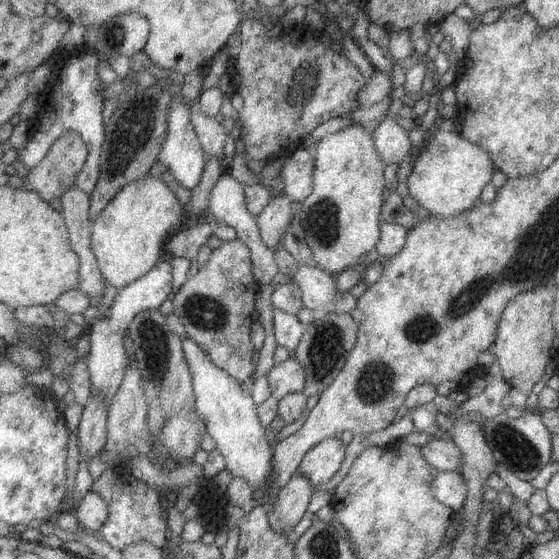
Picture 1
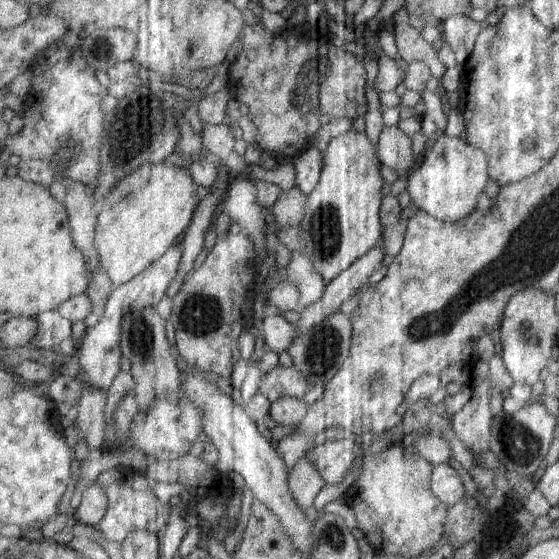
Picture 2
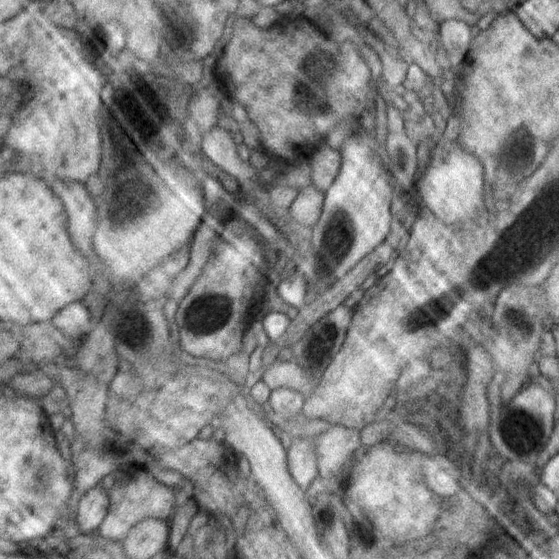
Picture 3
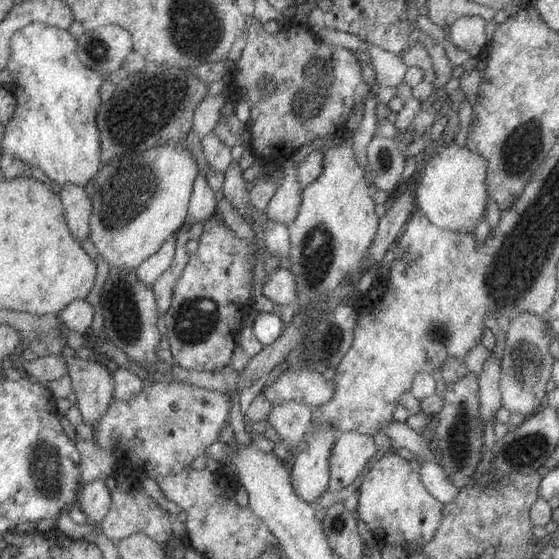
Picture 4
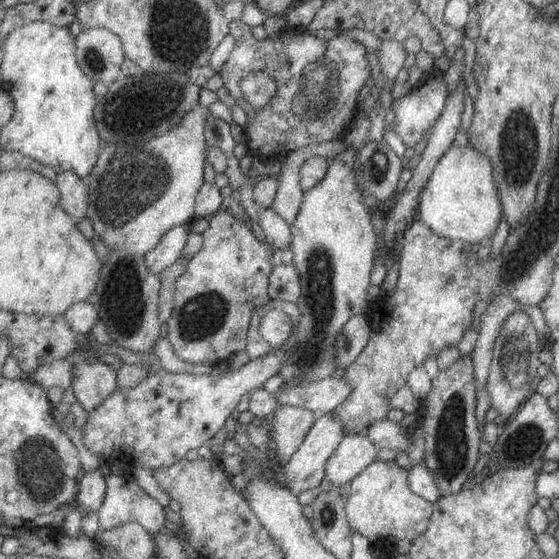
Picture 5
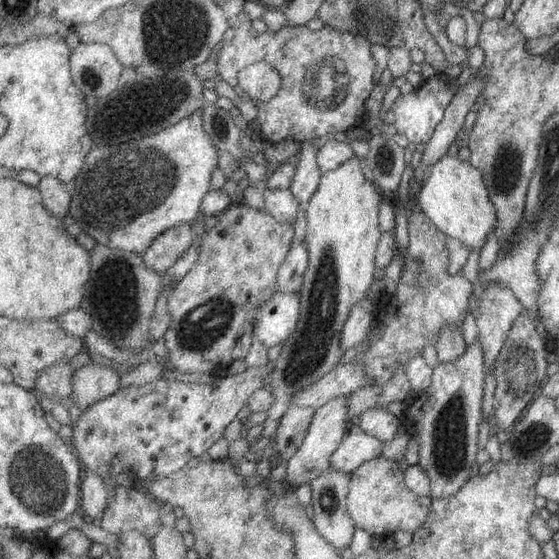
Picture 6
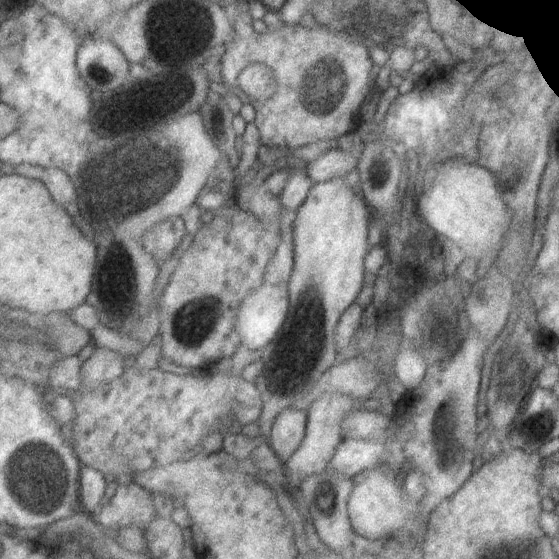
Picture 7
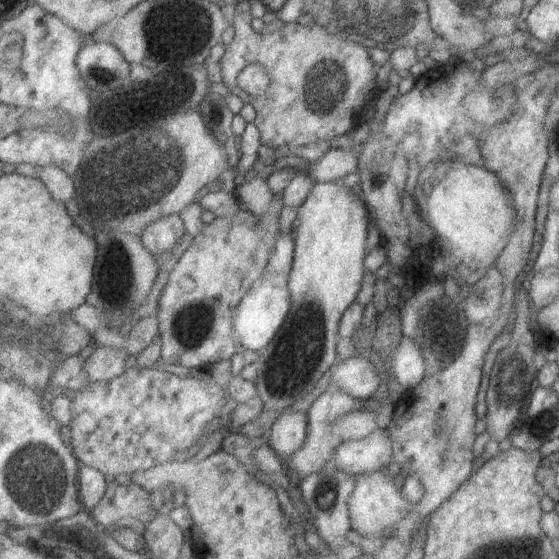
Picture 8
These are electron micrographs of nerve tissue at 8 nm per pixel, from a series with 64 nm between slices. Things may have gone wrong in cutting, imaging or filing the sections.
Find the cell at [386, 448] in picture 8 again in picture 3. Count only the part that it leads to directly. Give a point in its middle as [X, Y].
[333, 447]

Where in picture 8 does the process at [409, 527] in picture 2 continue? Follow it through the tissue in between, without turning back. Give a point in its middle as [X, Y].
[376, 504]

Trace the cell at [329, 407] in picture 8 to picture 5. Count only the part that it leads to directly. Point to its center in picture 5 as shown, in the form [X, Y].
[306, 470]

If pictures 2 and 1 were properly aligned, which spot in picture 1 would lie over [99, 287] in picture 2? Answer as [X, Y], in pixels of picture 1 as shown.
[99, 284]

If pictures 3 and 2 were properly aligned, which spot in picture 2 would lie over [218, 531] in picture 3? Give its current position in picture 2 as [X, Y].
[210, 555]

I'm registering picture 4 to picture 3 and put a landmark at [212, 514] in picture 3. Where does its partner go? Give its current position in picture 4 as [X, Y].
[207, 551]

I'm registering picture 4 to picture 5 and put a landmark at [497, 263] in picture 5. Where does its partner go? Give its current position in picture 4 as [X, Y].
[491, 263]

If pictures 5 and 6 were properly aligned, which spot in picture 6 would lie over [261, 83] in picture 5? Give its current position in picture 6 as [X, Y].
[266, 77]

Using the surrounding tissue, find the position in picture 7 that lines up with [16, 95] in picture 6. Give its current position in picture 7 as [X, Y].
[23, 87]

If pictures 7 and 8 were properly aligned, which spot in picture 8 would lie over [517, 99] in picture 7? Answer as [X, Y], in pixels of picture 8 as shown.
[517, 99]

